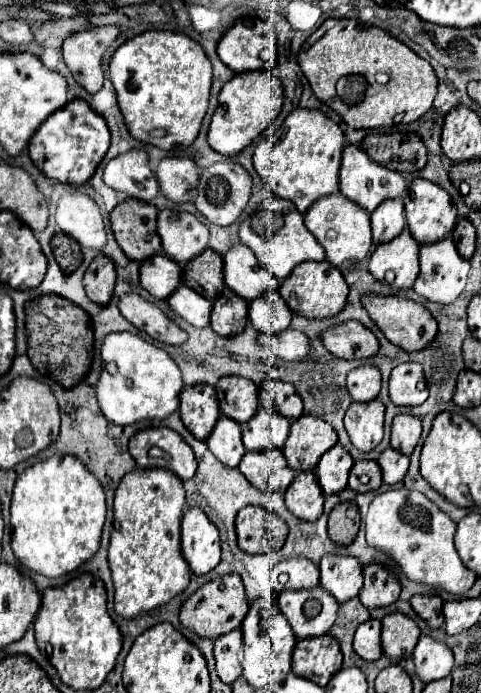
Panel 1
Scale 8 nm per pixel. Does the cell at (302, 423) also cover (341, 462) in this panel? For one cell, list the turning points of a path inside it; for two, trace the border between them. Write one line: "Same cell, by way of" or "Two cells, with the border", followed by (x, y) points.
Two cells, with the border (314, 471), (314, 469), (317, 467), (317, 464), (321, 461), (323, 454), (329, 453), (329, 450), (332, 450), (333, 446), (336, 446), (338, 443)

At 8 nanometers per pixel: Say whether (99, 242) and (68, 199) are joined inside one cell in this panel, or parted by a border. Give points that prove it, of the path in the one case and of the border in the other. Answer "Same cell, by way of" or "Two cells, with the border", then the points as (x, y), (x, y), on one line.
Same cell, by way of (81, 223)

